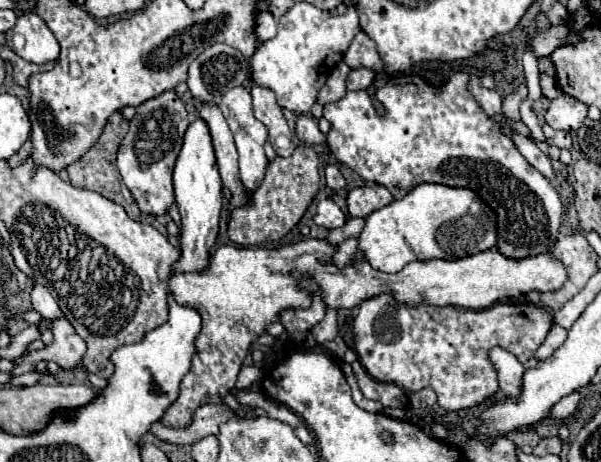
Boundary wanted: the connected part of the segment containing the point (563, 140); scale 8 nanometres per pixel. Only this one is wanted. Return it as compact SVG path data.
M543 124L541 128L543 128L543 134L545 134L545 142L547 142L547 144L555 144L557 148L571 148L573 140L571 140L571 136L569 136L567 132L563 132L563 130L553 130L553 128L547 126L547 124Z

